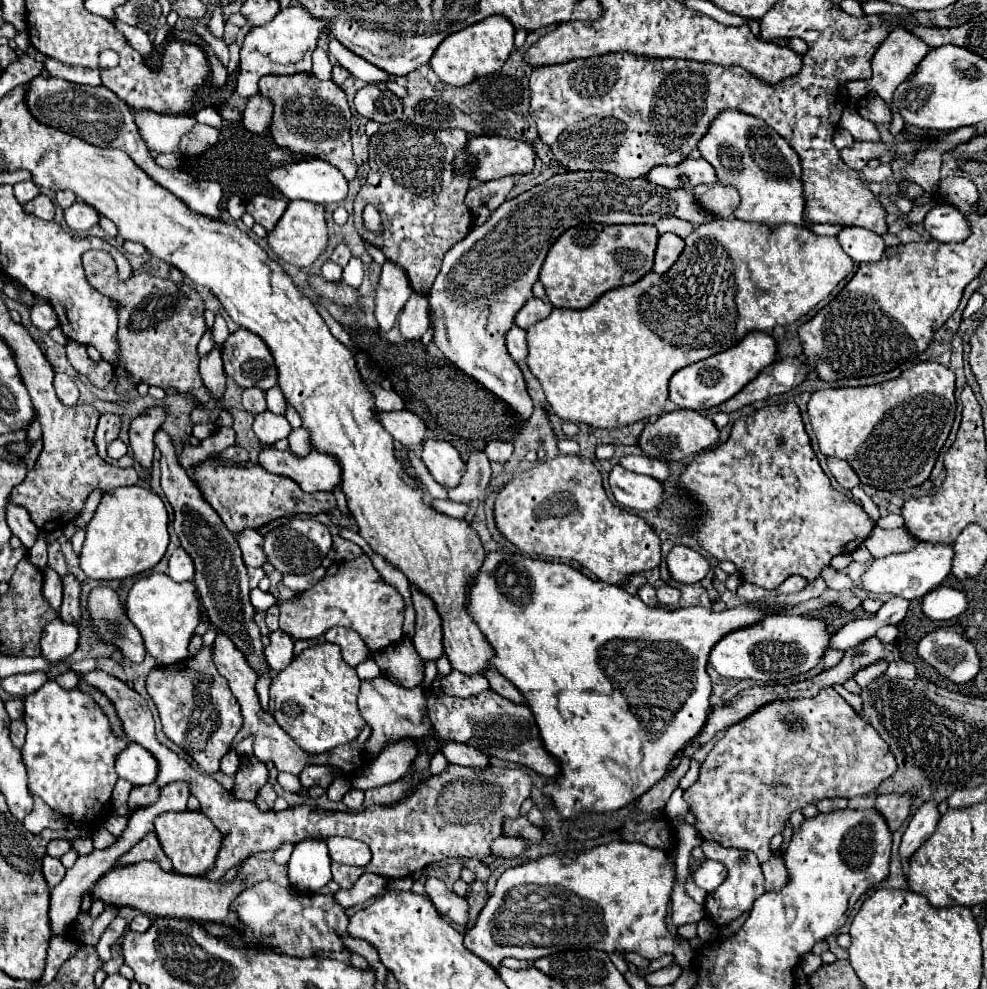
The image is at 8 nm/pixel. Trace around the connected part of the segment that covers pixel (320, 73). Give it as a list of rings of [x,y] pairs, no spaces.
[[[317,48],[313,52],[313,74],[317,78],[321,78],[321,80],[331,80],[331,68],[333,66],[331,66],[331,62],[327,58],[327,52],[321,50],[321,48]]]

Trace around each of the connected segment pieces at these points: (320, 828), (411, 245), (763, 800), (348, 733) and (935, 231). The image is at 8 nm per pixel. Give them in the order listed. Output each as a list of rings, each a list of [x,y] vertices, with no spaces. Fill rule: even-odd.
[[[101,670],[83,674],[83,680],[89,686],[101,690],[111,700],[123,724],[125,738],[129,742],[147,748],[153,754],[159,766],[155,786],[163,788],[163,784],[167,786],[175,780],[185,780],[191,794],[199,800],[201,812],[223,834],[223,846],[219,850],[215,868],[207,874],[209,880],[223,878],[233,864],[241,864],[245,858],[249,858],[255,852],[275,850],[281,842],[297,844],[307,838],[325,840],[331,836],[349,836],[349,838],[363,840],[373,852],[371,862],[363,868],[332,862],[333,880],[343,890],[353,888],[359,876],[365,872],[373,872],[383,878],[405,878],[411,876],[415,870],[421,870],[423,866],[429,866],[445,858],[459,856],[459,858],[485,860],[487,856],[491,856],[491,842],[503,836],[503,820],[519,818],[521,802],[531,794],[533,788],[531,778],[521,770],[487,766],[487,770],[477,772],[465,766],[447,764],[447,768],[441,774],[423,778],[403,800],[395,804],[373,804],[367,806],[363,812],[323,810],[323,808],[311,808],[309,804],[303,804],[303,806],[291,806],[283,812],[263,814],[255,802],[237,800],[229,790],[225,790],[211,776],[193,770],[189,762],[179,758],[169,748],[161,746],[155,736],[155,722],[147,706],[147,700],[141,694],[137,694],[133,688],[129,688],[125,682]]]
[[[393,122],[383,124],[377,134],[369,138],[369,174],[365,184],[361,186],[357,198],[355,198],[355,226],[361,238],[375,248],[379,248],[387,260],[399,264],[405,268],[411,288],[417,294],[427,294],[435,276],[439,274],[441,260],[445,252],[467,236],[471,226],[471,210],[463,204],[463,198],[469,188],[467,176],[455,176],[451,170],[453,158],[463,146],[467,144],[467,134],[463,130],[431,130],[421,128],[415,124],[405,122]],[[367,204],[373,204],[383,220],[383,232],[371,232],[363,224],[363,208]]]
[[[823,688],[815,698],[779,700],[761,706],[741,722],[729,726],[701,764],[697,782],[683,792],[683,798],[695,814],[695,828],[703,840],[751,850],[759,862],[767,862],[773,856],[771,838],[783,832],[785,822],[789,822],[795,810],[803,810],[803,806],[825,798],[865,796],[895,770],[895,758],[875,728],[833,688]]]
[[[323,642],[303,650],[273,678],[269,712],[307,754],[329,752],[335,746],[353,742],[365,726],[357,708],[359,686],[361,680],[357,678],[355,668],[341,660],[339,646]]]
[[[937,204],[923,220],[927,234],[937,242],[963,242],[969,236],[967,218],[953,206]]]

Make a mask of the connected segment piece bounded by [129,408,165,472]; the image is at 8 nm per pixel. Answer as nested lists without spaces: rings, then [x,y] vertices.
[[[151,408],[143,416],[137,416],[131,422],[129,442],[135,452],[135,460],[147,472],[151,472],[151,468],[153,468],[153,452],[155,452],[153,438],[155,438],[155,432],[163,420],[165,420],[163,408]]]

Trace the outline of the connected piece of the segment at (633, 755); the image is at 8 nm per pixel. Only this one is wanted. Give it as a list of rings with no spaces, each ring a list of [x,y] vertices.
[[[489,552],[485,556],[485,562],[483,562],[481,570],[479,570],[477,578],[473,580],[473,584],[469,588],[467,606],[469,606],[467,608],[469,616],[475,620],[475,624],[481,628],[487,642],[495,650],[495,658],[493,658],[491,664],[509,682],[513,682],[523,692],[523,696],[527,698],[529,708],[531,708],[531,712],[535,716],[535,722],[539,726],[539,732],[541,732],[541,738],[543,738],[543,744],[545,744],[547,752],[553,754],[561,764],[561,770],[563,770],[561,776],[557,778],[555,784],[545,786],[543,792],[553,800],[553,804],[557,806],[557,810],[561,812],[563,818],[575,818],[583,810],[607,812],[607,810],[623,808],[625,804],[637,800],[653,784],[657,784],[667,774],[669,764],[673,762],[675,754],[689,746],[689,742],[699,734],[699,730],[703,728],[703,724],[707,720],[709,696],[711,696],[711,678],[709,678],[705,666],[707,666],[707,656],[709,656],[711,648],[719,642],[719,638],[723,638],[731,630],[751,626],[751,624],[763,620],[767,614],[771,614],[769,604],[763,606],[763,608],[743,604],[743,606],[737,606],[733,610],[723,610],[723,612],[713,612],[713,610],[703,608],[703,606],[679,608],[679,610],[649,608],[639,600],[639,596],[631,596],[627,590],[623,590],[619,586],[605,584],[601,580],[591,580],[585,574],[581,574],[579,570],[571,568],[569,564],[533,560],[529,556],[505,554],[505,552]]]

